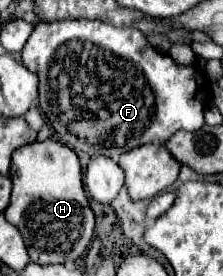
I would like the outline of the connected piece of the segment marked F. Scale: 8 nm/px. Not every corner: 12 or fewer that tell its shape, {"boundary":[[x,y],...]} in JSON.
{"boundary":[[101,20],[21,56],[59,140],[117,162],[205,126],[205,78]]}

